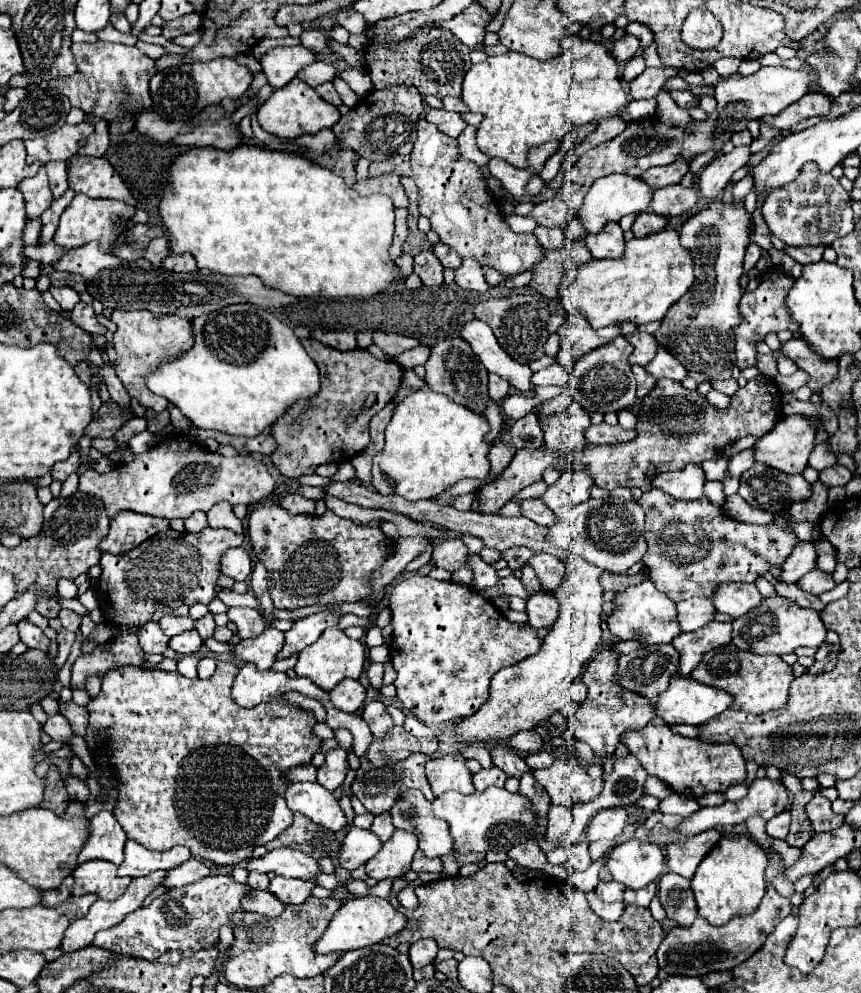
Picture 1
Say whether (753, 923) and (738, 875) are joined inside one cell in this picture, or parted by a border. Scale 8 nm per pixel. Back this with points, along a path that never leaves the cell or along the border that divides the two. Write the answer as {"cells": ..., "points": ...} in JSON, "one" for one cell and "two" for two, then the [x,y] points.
{"cells":"two","points":[[713,925],[721,926],[727,924],[731,917],[746,915],[757,909],[765,894],[766,883],[764,876],[768,865]]}

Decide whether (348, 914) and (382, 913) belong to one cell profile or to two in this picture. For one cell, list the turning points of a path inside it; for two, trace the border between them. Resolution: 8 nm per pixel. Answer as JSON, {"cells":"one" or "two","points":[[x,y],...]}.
{"cells":"one","points":[[365,913]]}

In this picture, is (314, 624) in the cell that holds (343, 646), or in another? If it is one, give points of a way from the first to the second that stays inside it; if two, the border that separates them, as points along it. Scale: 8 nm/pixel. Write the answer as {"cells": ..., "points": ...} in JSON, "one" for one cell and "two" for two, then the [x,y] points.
{"cells":"two","points":[[298,654],[303,652],[305,647],[315,643],[323,631],[326,631],[329,627],[339,626]]}

